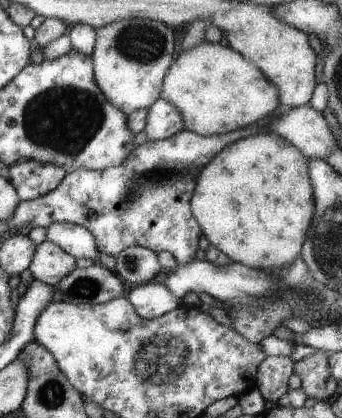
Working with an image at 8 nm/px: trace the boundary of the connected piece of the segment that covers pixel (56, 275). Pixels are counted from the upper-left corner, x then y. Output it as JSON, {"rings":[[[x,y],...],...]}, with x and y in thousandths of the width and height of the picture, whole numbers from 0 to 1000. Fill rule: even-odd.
{"rings":[[[146,577],[108,586],[108,608],[96,612],[96,629],[85,644],[102,670],[161,682],[190,667],[205,651],[216,651],[225,620],[205,612],[178,586]]]}

